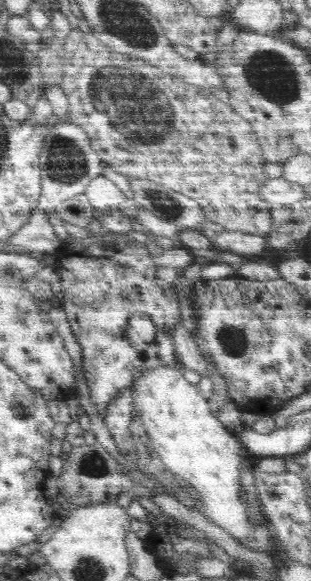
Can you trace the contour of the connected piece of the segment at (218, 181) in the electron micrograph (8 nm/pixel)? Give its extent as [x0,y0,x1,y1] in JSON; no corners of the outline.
[59,28,272,237]

